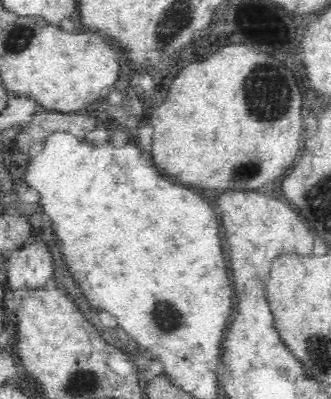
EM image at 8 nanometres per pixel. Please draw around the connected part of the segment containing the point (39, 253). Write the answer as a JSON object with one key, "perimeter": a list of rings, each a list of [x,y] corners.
{"perimeter":[[[32,237],[24,246],[8,254],[8,265],[8,290],[45,288],[54,274],[54,260],[48,246]]]}

